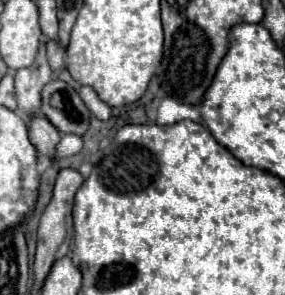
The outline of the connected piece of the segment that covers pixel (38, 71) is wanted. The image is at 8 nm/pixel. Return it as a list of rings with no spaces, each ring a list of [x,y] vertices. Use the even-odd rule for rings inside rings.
[[[44,46],[40,48],[36,62],[30,68],[22,68],[16,72],[16,98],[18,98],[18,108],[32,118],[34,114],[40,112],[42,104],[42,88],[46,82],[52,80],[52,70],[46,60],[46,50]]]

